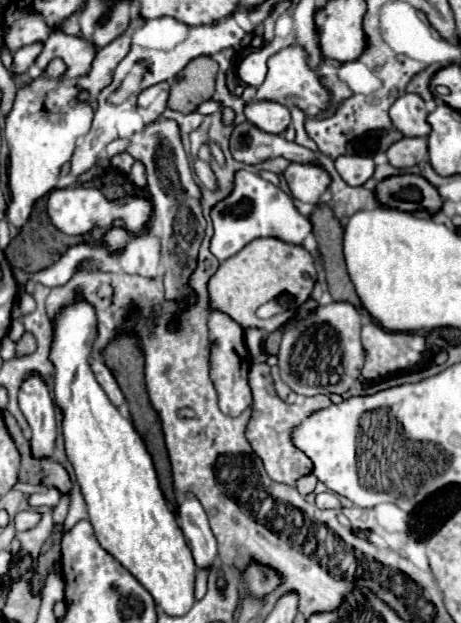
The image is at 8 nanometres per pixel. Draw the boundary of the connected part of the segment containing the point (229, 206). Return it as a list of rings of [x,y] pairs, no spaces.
[[[237,170],[233,184],[231,194],[211,208],[213,238],[209,250],[217,260],[231,258],[255,238],[277,238],[287,244],[301,244],[305,236],[311,234],[313,226],[309,224],[309,218],[297,212],[293,198],[289,198],[281,188],[249,170]]]

